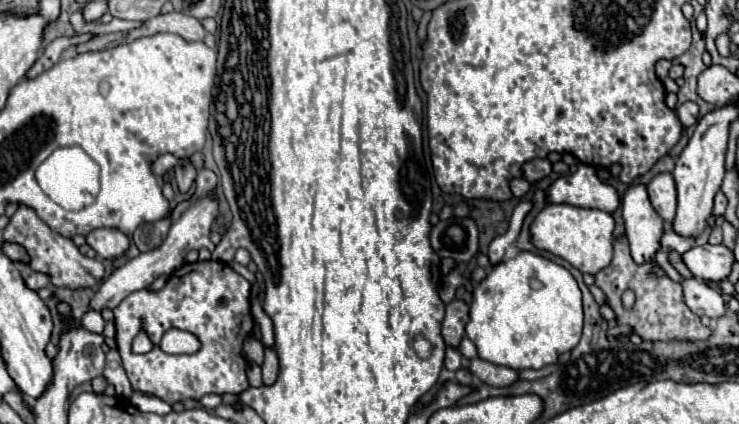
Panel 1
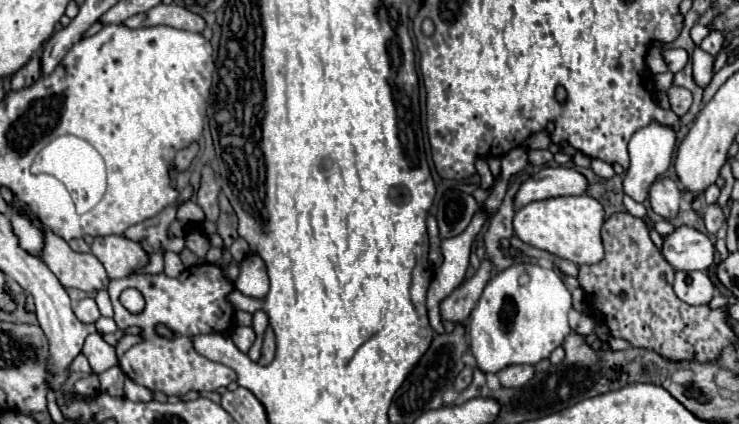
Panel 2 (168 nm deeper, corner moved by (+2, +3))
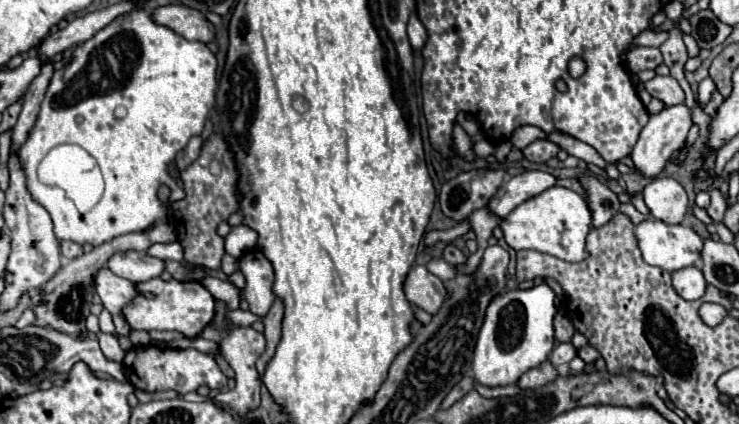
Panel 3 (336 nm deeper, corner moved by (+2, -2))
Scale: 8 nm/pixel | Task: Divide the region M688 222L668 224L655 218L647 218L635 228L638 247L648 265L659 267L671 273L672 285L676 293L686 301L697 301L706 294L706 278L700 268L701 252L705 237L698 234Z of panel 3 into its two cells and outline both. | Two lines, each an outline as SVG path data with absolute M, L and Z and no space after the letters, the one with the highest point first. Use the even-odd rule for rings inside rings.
M647 218L635 228L638 247L648 265L659 267L671 274L685 267L700 265L701 252L705 237L698 234L688 222L683 224L668 224L655 218Z
M700 265L685 267L676 271L672 276L672 285L676 293L686 301L697 301L706 294L706 278L702 274Z

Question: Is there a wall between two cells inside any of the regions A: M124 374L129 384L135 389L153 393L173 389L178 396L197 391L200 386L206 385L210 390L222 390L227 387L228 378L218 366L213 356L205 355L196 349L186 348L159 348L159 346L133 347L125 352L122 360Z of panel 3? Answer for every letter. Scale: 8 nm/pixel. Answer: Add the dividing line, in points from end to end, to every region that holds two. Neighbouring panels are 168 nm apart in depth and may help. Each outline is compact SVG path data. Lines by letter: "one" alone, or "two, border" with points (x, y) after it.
A: one

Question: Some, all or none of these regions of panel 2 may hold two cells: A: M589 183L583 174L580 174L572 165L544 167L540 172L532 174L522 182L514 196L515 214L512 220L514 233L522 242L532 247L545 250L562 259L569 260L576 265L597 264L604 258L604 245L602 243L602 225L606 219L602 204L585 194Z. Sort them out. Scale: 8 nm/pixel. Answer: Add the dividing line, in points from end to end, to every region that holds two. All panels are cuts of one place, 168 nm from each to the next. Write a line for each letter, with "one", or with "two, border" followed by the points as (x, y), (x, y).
A: two, border (584, 194), (556, 195), (554, 197), (532, 200), (515, 209)

